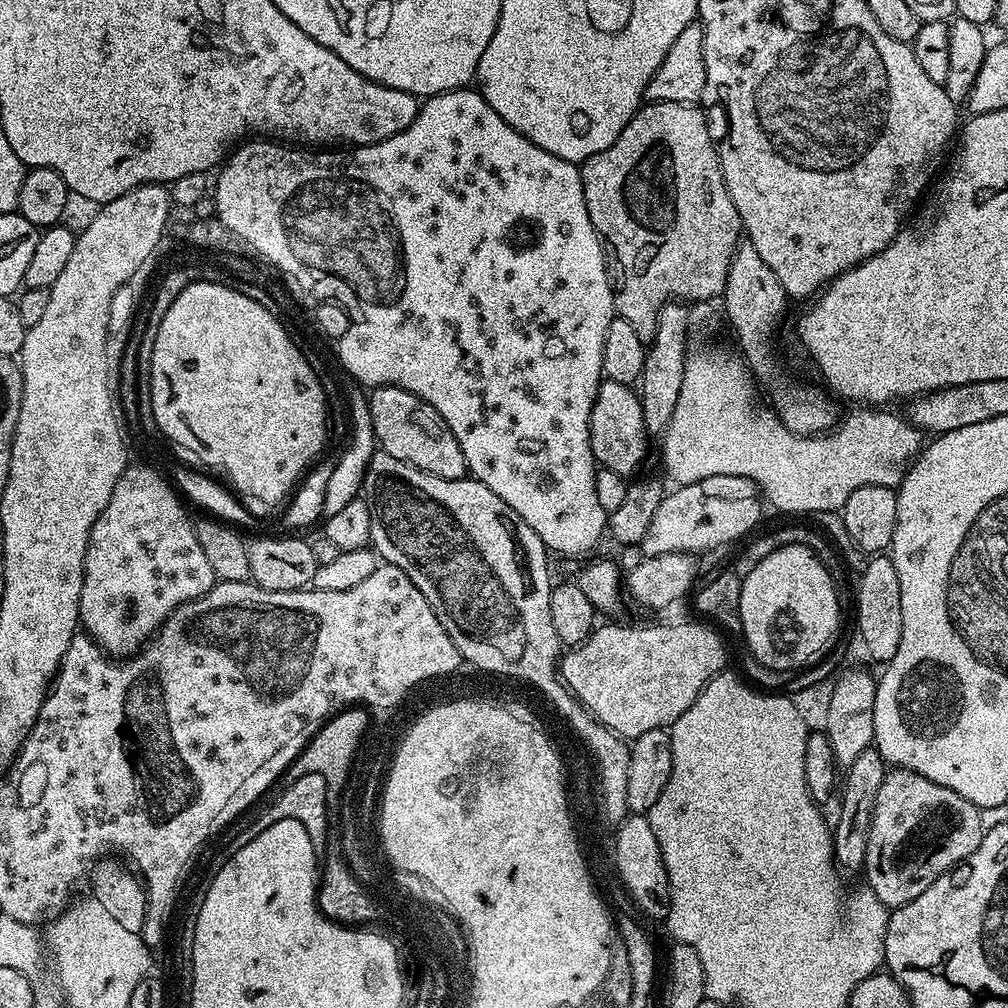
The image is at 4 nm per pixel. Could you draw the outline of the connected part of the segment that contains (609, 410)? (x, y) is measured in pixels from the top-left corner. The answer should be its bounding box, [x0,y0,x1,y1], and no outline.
[590,379,648,478]

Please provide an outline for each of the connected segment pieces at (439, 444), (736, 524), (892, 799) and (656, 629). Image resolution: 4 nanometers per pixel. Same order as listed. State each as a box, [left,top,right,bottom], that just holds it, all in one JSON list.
[[366,384,469,480],[639,474,762,556],[862,767,986,910],[558,624,725,742]]

